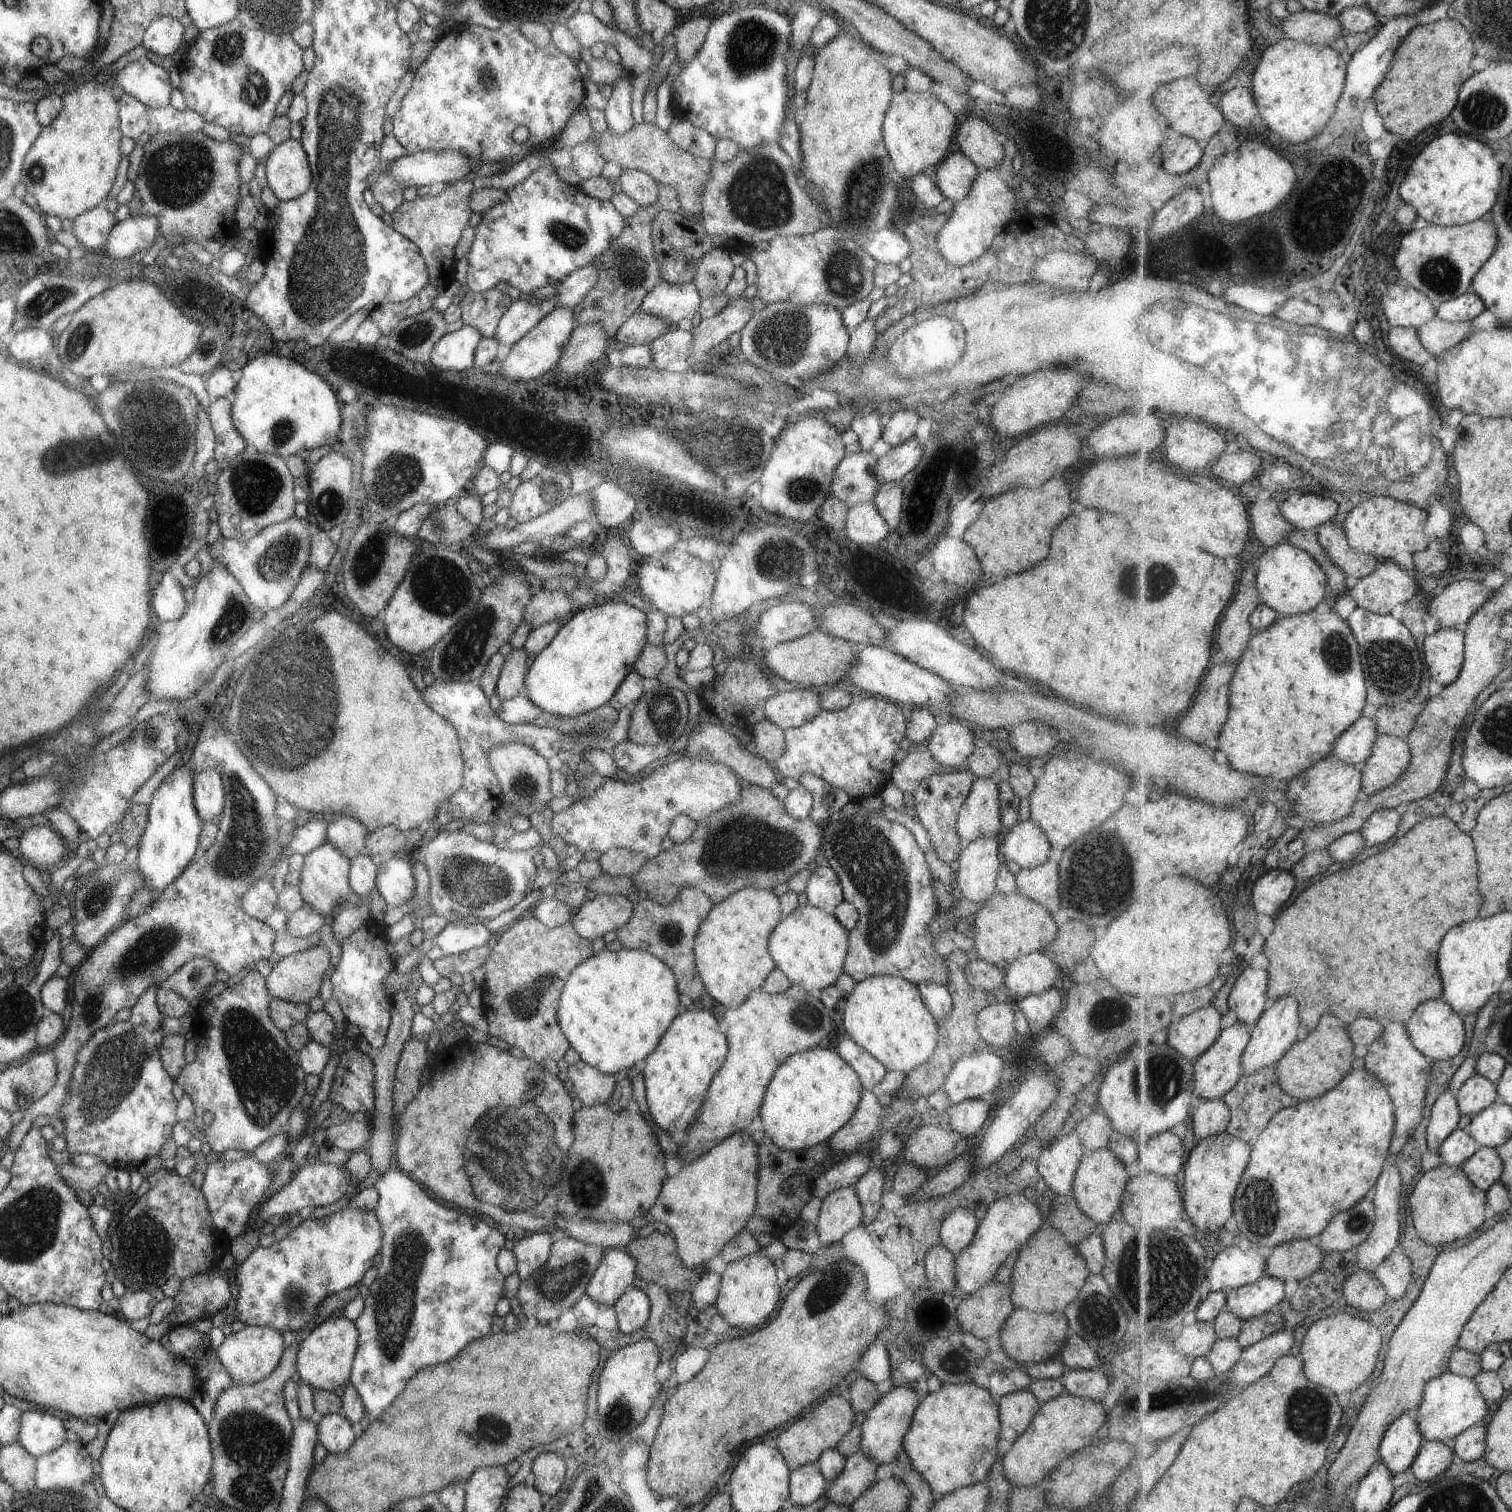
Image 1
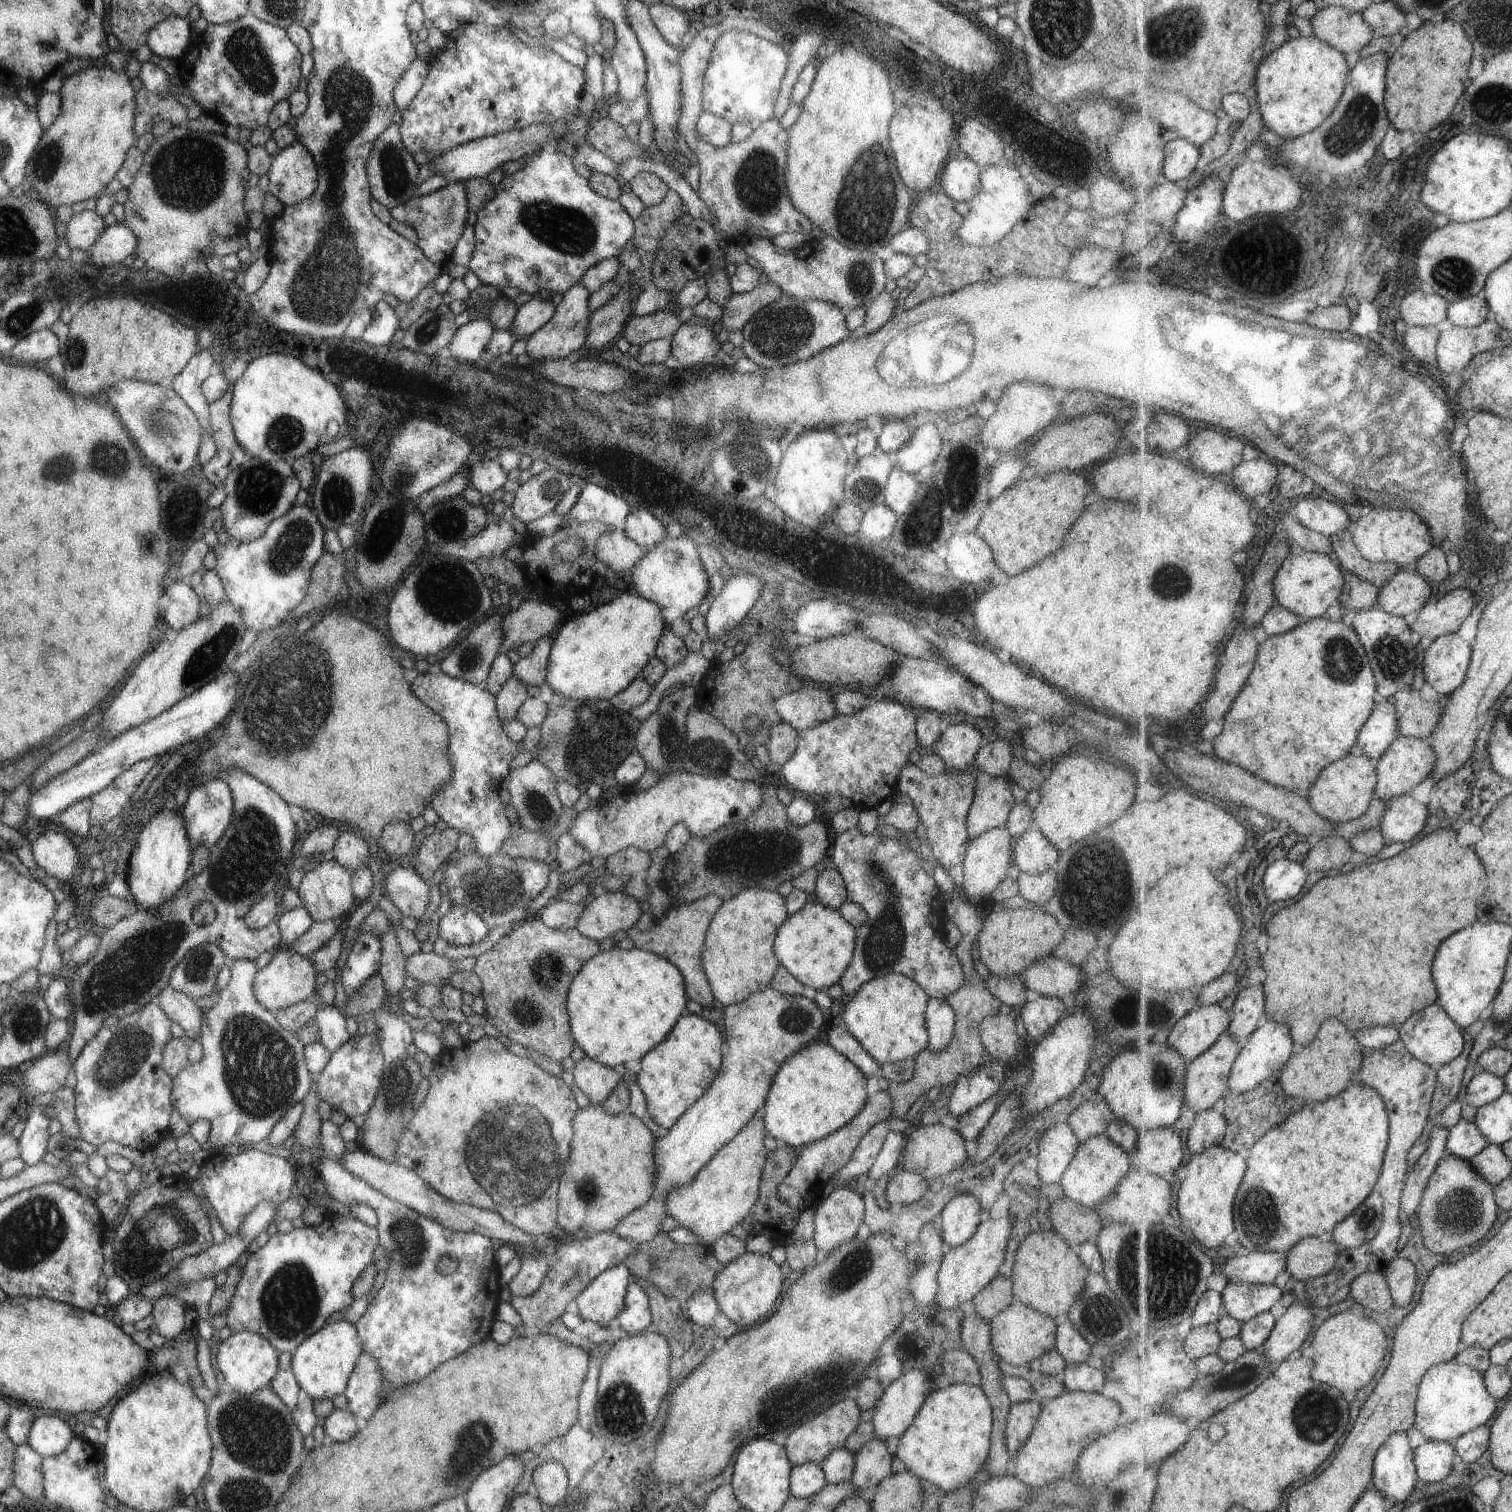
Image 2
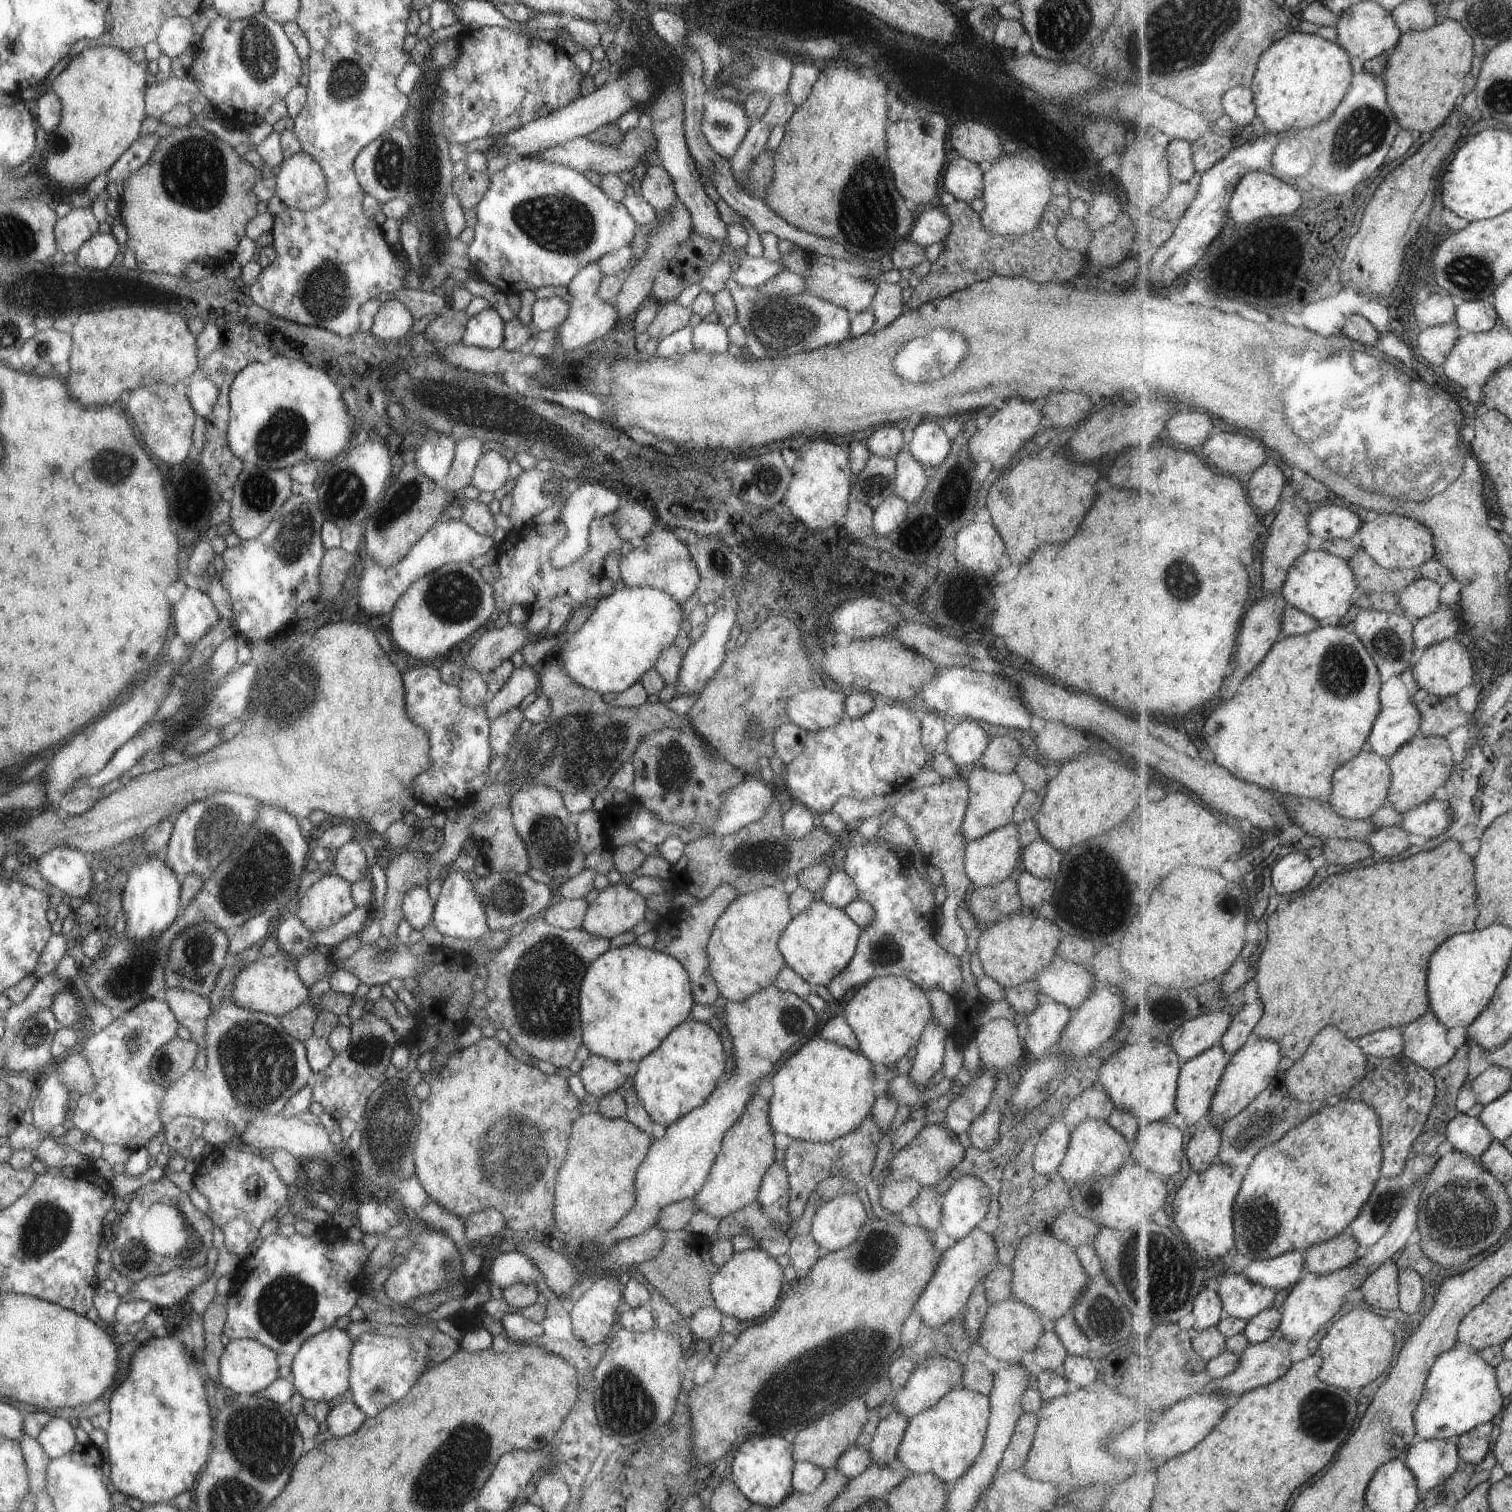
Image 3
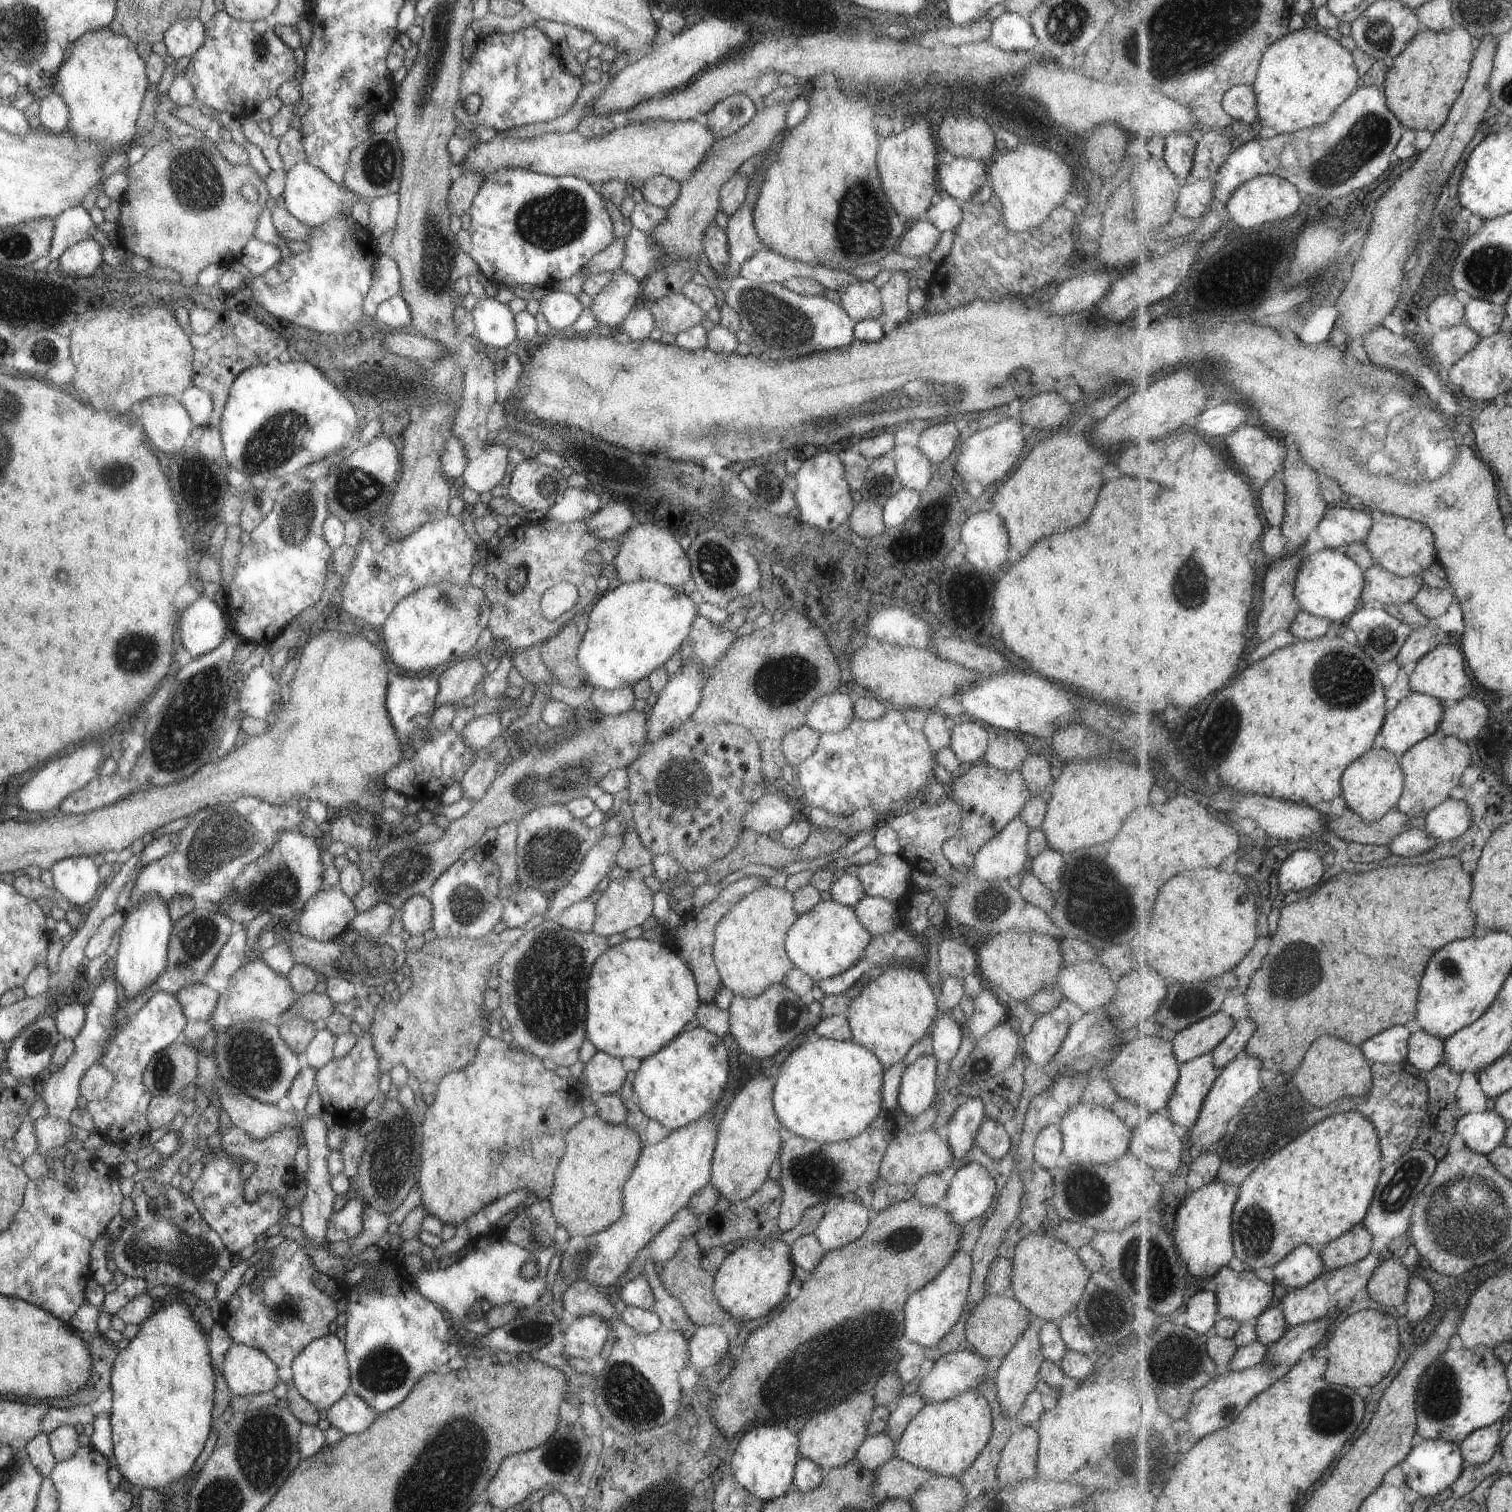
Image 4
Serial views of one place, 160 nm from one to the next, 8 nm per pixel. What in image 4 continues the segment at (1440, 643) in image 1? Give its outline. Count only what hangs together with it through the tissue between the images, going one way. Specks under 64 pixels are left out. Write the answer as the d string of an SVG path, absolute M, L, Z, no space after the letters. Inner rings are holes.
M1451 644L1435 647L1417 662L1409 676L1409 689L1412 692L1436 696L1442 701L1449 699L1461 701L1469 697L1473 690L1473 680L1471 680L1471 671L1466 656Z

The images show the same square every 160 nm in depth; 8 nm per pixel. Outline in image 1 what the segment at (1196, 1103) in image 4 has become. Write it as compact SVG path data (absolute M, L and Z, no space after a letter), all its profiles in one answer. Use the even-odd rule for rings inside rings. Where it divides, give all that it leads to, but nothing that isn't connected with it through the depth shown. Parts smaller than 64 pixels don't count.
M1237 1020L1230 1027L1223 1029L1218 1041L1194 1063L1194 1094L1198 1101L1223 1098L1238 1085L1245 1074L1242 1056L1252 1037L1251 1027Z

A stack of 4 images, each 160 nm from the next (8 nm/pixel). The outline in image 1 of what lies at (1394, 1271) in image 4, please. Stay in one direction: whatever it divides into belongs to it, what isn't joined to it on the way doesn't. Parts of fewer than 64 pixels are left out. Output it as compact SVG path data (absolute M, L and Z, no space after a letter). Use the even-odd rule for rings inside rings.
M1360 1270L1352 1274L1344 1284L1344 1297L1352 1307L1370 1313L1383 1308L1389 1299L1383 1283L1375 1272Z

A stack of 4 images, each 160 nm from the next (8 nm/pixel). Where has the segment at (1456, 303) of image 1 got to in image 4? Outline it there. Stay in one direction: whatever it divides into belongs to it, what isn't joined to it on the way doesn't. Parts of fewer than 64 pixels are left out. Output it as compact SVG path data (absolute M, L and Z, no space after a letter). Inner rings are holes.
M1472 298L1466 306L1465 324L1476 330L1482 337L1490 337L1501 330L1505 320L1505 306Z

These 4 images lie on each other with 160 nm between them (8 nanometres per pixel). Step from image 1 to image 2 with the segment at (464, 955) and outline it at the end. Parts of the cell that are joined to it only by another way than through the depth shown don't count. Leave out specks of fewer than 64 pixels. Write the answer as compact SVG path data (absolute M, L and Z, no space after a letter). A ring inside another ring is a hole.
M433 951L413 953L404 958L405 976L411 976L420 984L433 984L438 986L447 978L454 978L454 975L463 970L472 970L475 964L475 957L466 957L461 960L447 960L443 956L436 955Z

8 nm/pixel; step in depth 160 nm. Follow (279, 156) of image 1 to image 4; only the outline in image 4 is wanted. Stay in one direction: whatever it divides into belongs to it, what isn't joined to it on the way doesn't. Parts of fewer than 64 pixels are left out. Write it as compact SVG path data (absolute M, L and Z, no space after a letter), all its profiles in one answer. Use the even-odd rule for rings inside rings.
M297 163L283 172L285 173L284 187L280 194L283 197L283 206L296 221L304 225L310 227L322 225L330 218L349 215L351 206L360 199L343 185L335 184L324 172L311 163Z

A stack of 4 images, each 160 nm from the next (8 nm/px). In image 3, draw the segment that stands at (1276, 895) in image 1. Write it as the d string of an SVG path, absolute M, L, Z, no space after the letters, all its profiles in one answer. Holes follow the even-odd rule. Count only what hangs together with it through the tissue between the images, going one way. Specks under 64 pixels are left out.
M1289 853L1273 868L1273 886L1279 894L1295 894L1315 878L1313 860L1306 853Z

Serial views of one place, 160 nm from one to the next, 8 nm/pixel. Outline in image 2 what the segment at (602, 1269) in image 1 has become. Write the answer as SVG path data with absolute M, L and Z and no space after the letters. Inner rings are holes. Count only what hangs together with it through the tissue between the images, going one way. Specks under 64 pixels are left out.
M621 1262L600 1272L572 1300L582 1320L591 1320L600 1327L615 1319L622 1309L624 1294L632 1275Z

